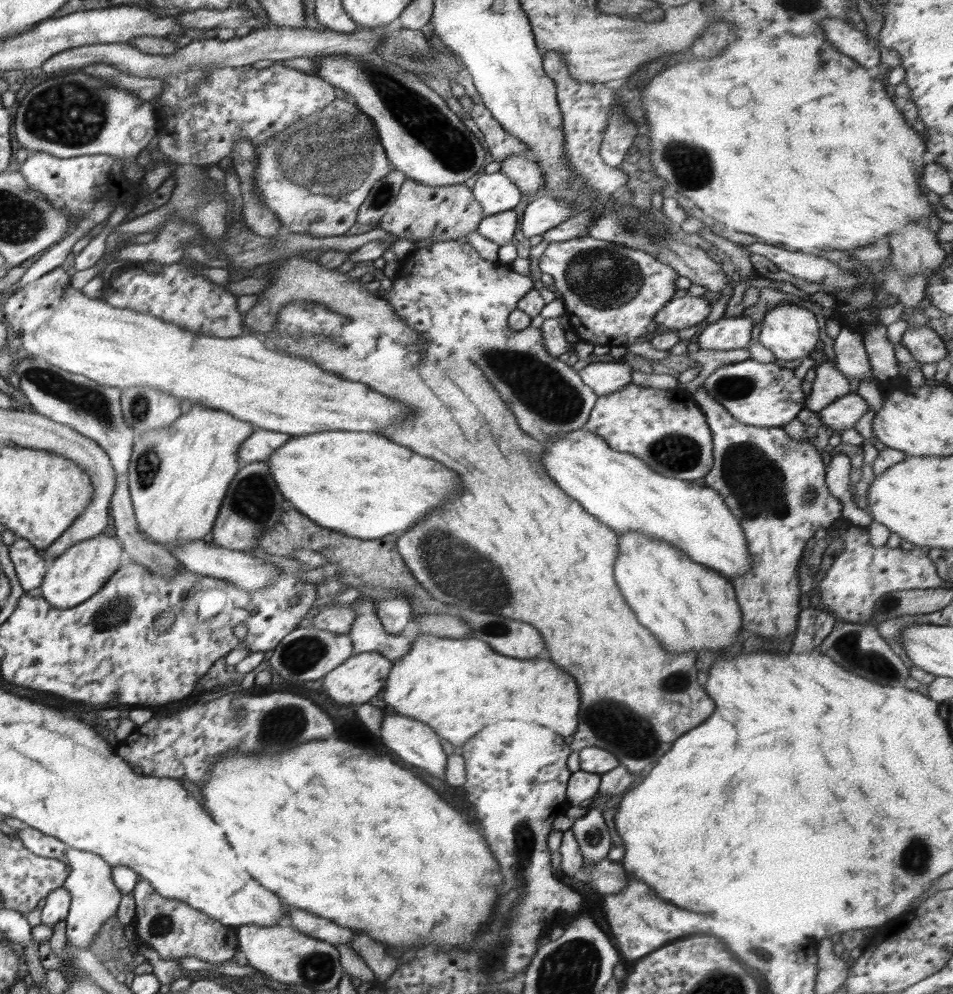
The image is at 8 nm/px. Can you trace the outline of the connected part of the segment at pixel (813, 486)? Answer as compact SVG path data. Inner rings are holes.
M703 385L700 386L692 396L693 400L696 401L696 404L700 407L700 410L704 413L704 416L706 416L706 423L710 428L713 438L712 444L714 444L712 447L712 460L714 460L714 463L712 463L712 469L704 476L704 482L706 482L706 486L717 490L719 496L722 496L726 506L728 506L730 512L734 515L734 518L740 522L740 526L742 526L742 530L744 530L746 546L748 546L748 551L750 552L750 560L752 560L750 569L748 569L744 575L738 575L738 577L734 577L734 579L730 580L734 586L736 600L738 601L738 604L740 604L740 608L742 608L742 628L744 628L744 630L750 630L750 632L754 632L754 634L758 634L758 636L764 636L764 638L786 638L788 634L794 634L794 630L796 630L796 618L798 618L798 614L800 614L801 607L798 606L798 600L800 600L800 596L798 596L798 594L800 594L800 588L798 588L798 586L800 586L800 581L796 570L798 570L806 542L814 536L818 529L828 530L830 525L841 519L843 505L836 496L833 496L828 492L828 487L826 487L827 457L819 454L814 445L808 443L808 441L792 439L782 427L756 427L746 426L743 423L740 423L738 419L735 419L726 411L726 408L724 408L722 404L718 403L718 401L714 400L714 398L711 398L706 393ZM808 491L817 492L817 496L813 502L805 502L803 500L804 495L806 495Z

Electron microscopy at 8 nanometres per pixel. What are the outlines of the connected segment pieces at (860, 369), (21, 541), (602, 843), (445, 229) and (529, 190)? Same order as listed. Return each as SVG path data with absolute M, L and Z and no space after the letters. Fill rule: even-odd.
M849 327L842 330L834 339L835 368L846 376L857 378L858 382L872 382L875 379L869 356L865 350L862 336Z
M17 537L14 543L8 546L8 551L23 590L26 592L38 588L50 567L50 562L24 537Z
M590 806L586 814L576 819L570 828L585 864L595 866L609 854L612 844L605 817L602 810Z
M407 178L402 183L394 202L380 218L378 226L396 236L415 242L427 238L436 242L446 242L464 239L469 232L477 230L483 217L482 208L468 186L464 184L434 186Z
M509 157L501 165L500 171L518 186L522 195L534 196L544 186L542 167L528 161L525 157Z

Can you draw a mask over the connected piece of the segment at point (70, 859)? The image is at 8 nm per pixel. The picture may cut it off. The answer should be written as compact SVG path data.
M67 848L67 854L62 859L72 867L72 872L63 886L70 892L71 906L66 921L66 942L68 946L80 950L90 950L94 938L98 936L104 922L116 914L122 892L112 884L113 869L109 862L104 861L96 853L85 852L81 849Z

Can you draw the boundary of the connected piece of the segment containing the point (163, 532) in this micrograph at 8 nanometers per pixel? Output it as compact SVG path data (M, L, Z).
M192 403L191 406L188 412L182 413L169 427L150 430L136 437L126 474L138 529L152 541L164 545L169 552L182 541L202 539L213 530L228 486L240 469L240 444L248 440L257 429L221 409L212 409L200 403Z

